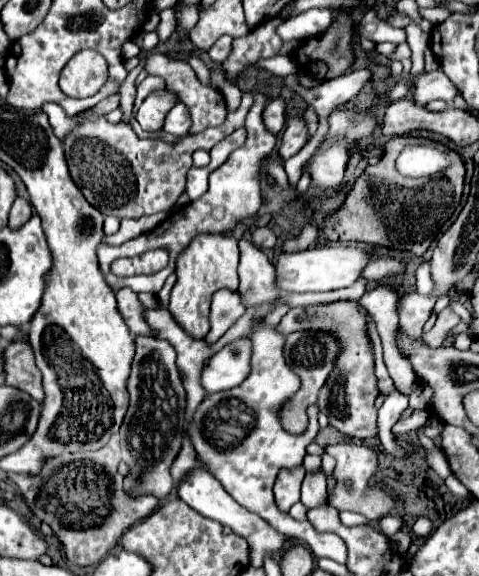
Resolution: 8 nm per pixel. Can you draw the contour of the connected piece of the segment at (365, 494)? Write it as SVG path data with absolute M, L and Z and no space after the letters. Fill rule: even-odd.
M338 443L338 445L328 445L326 453L330 453L336 459L336 467L334 467L336 485L334 485L332 493L328 495L328 505L336 507L338 511L362 513L366 517L372 517L374 521L382 519L396 507L398 501L390 493L386 493L382 487L372 483L372 475L378 469L378 453L374 447L354 445L354 443ZM344 481L350 481L350 487L346 487Z

